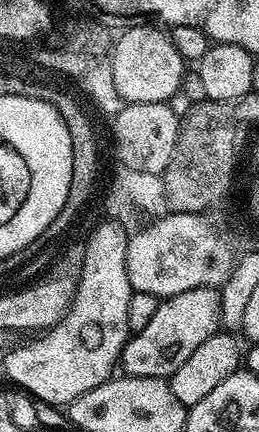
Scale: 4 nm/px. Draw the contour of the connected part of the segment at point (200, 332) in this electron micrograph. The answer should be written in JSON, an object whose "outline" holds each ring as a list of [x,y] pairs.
{"outline":[[[205,287],[182,291],[173,297],[163,298],[159,302],[150,324],[142,331],[132,333],[125,343],[124,349],[120,353],[120,365],[123,372],[130,377],[163,377],[165,379],[171,377],[174,371],[178,371],[178,367],[182,367],[182,363],[186,363],[188,356],[201,343],[206,343],[206,339],[210,339],[210,335],[214,335],[221,328],[220,295],[219,288]]]}

